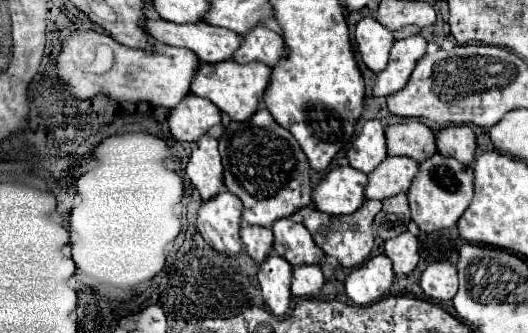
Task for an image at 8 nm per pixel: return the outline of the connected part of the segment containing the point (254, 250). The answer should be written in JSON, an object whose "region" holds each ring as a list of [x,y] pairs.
{"region":[[[243,225],[241,227],[241,241],[245,251],[259,263],[269,257],[273,251],[273,231],[267,227],[253,227],[253,225]]]}

